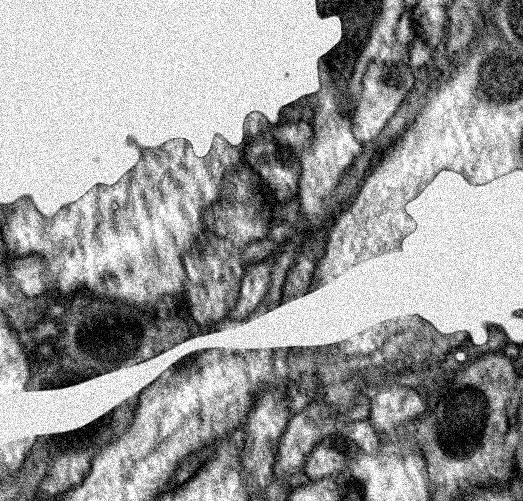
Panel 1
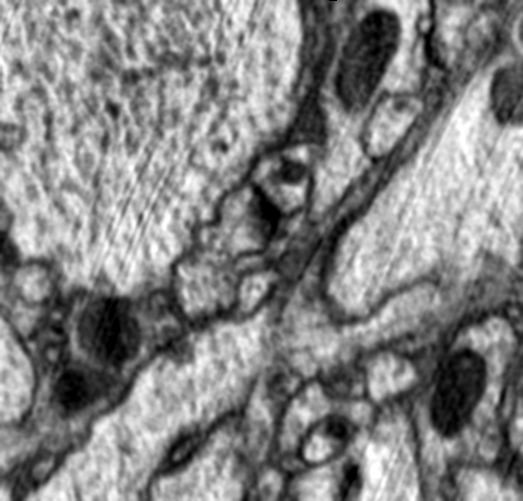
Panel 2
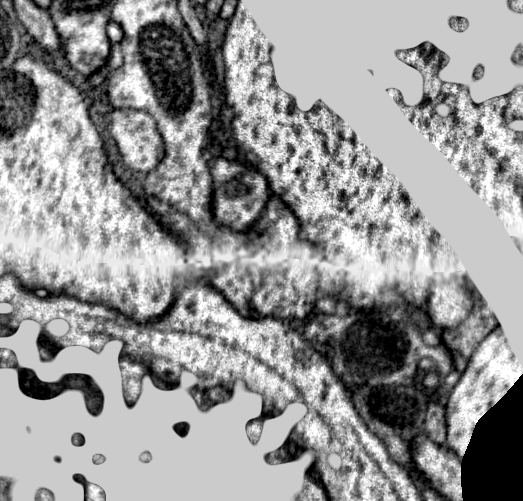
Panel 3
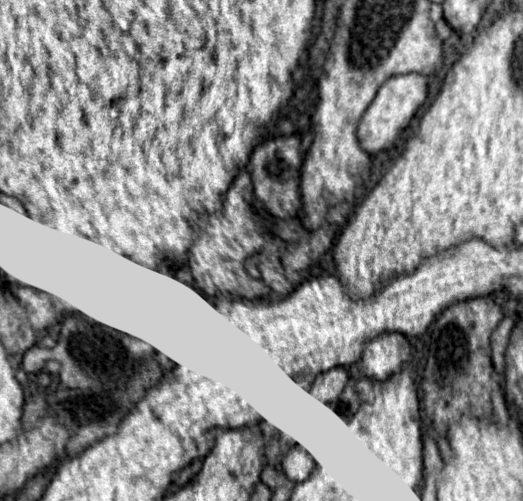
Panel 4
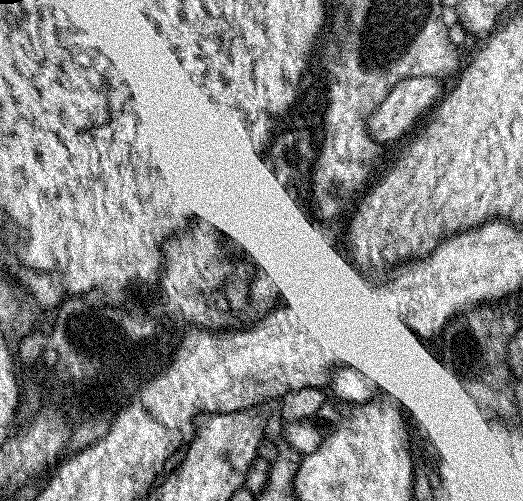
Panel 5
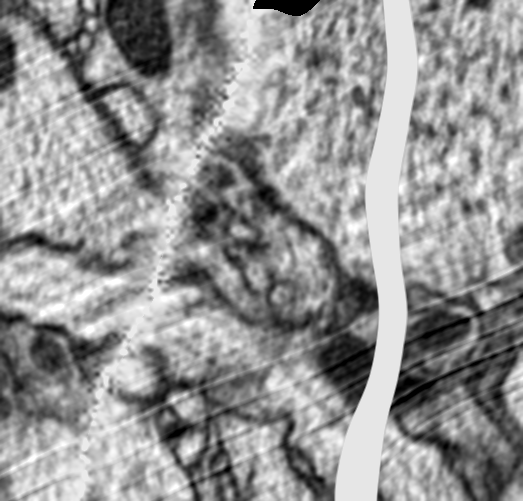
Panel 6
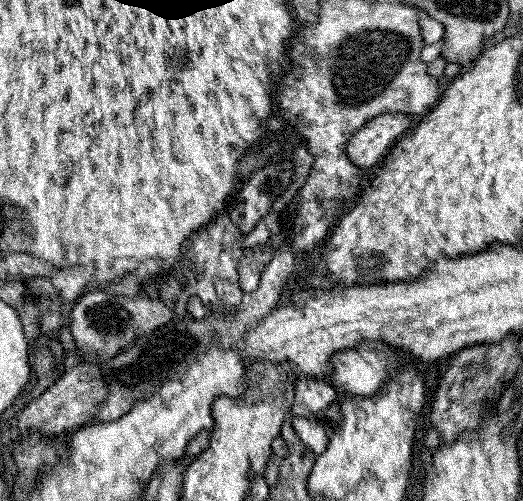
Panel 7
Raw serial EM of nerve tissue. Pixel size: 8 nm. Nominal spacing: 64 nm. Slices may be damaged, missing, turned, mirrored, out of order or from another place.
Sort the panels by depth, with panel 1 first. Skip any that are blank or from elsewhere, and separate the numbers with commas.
1, 2, 3, 4, 5, 6, 7

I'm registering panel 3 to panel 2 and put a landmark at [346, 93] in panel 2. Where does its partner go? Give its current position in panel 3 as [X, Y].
[183, 107]

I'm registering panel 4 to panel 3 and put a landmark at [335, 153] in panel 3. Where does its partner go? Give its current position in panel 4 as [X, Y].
[186, 114]

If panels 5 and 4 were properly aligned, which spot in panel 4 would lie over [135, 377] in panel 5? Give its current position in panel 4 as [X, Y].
[140, 388]

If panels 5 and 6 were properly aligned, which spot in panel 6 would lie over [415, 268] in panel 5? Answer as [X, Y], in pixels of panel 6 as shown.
[102, 280]

